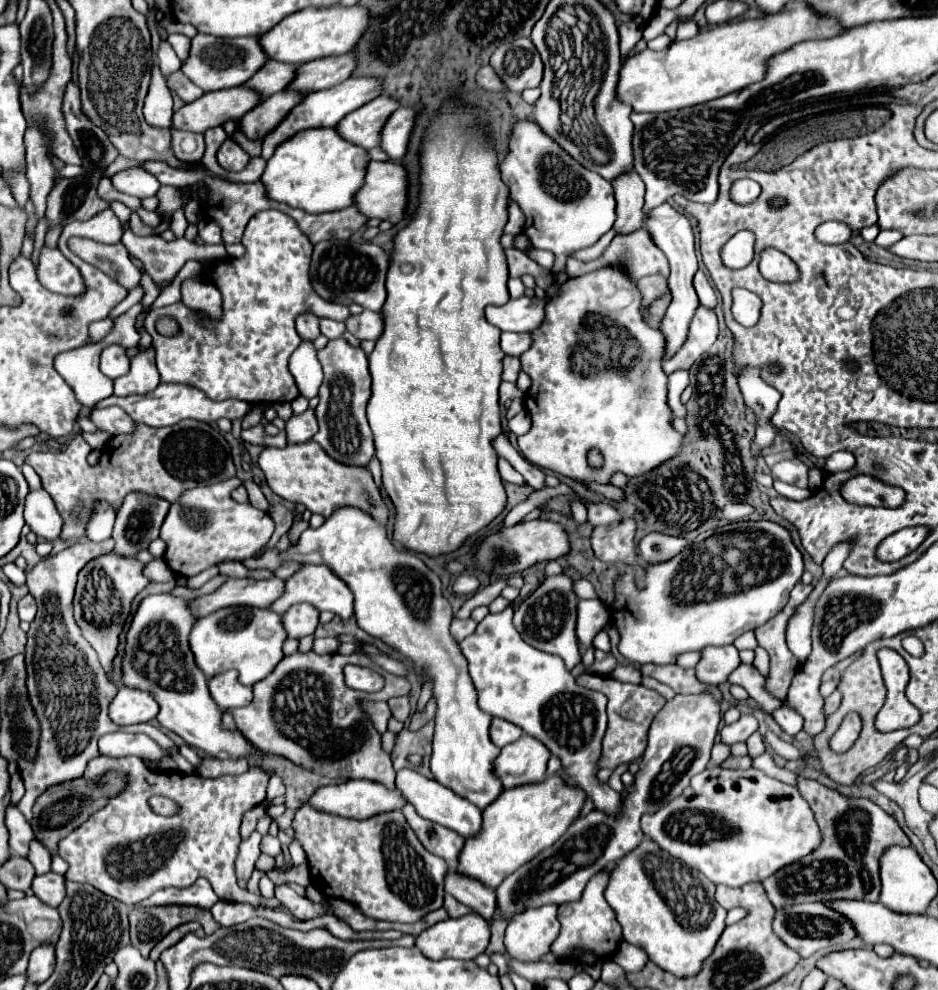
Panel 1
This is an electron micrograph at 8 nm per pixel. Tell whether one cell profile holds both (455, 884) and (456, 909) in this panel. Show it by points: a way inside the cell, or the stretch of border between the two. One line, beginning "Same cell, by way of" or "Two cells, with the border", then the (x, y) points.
Two cells, with the border (445, 893), (451, 894), (456, 900), (472, 908), (473, 913)

